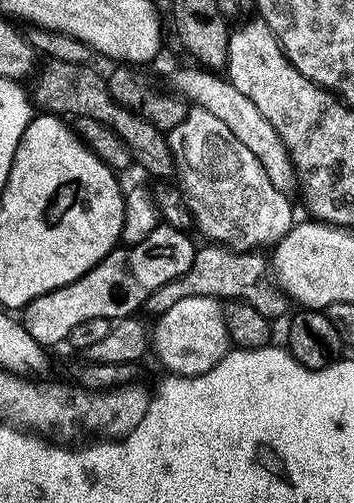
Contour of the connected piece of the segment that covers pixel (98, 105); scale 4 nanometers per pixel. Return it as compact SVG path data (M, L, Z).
M50 59L45 68L36 73L32 81L31 99L42 113L58 118L78 116L78 121L90 119L112 129L129 149L132 159L145 168L150 177L169 182L175 176L175 157L169 150L166 133L145 120L145 117L130 108L124 108L108 92L106 77L100 76L93 66L73 65Z

